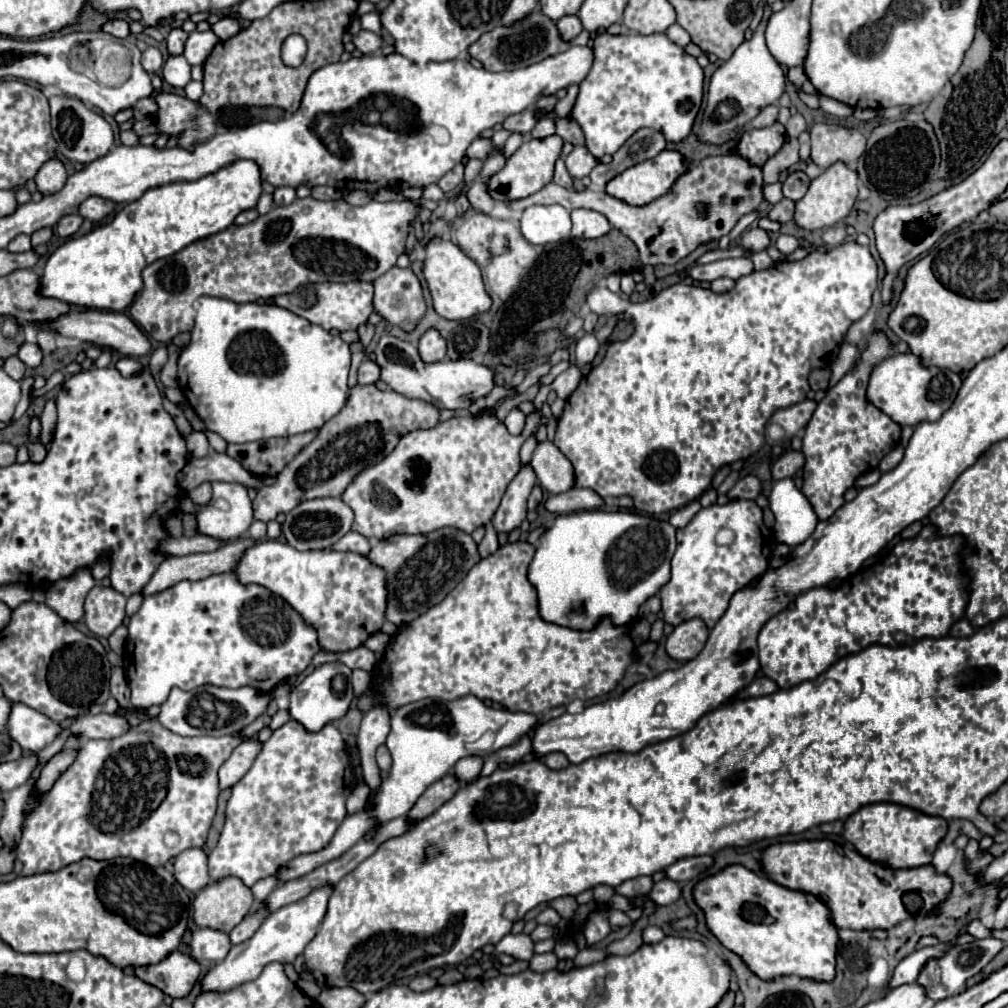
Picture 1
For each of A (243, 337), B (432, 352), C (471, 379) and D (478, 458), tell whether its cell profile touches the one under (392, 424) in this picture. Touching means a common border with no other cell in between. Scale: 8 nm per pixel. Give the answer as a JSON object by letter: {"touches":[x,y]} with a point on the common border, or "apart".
{"A":{"touches":[339,412]},"B":"apart","C":{"touches":[414,398]},"D":{"touches":[385,456]}}

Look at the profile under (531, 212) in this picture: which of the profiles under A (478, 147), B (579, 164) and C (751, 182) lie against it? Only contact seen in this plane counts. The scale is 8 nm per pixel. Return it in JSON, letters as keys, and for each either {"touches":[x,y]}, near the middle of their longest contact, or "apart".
{"A":"apart","B":"apart","C":{"touches":[549,204]}}

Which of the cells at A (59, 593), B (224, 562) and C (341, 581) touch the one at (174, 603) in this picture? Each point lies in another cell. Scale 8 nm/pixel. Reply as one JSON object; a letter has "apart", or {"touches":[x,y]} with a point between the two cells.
{"A":"apart","B":{"touches":[189,580]},"C":{"touches":[286,602]}}

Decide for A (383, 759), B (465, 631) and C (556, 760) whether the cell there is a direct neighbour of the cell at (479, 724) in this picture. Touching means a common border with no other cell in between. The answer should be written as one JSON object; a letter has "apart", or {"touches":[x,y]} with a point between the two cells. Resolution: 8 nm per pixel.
{"A":{"touches":[390,756]},"B":{"touches":[438,698]},"C":"apart"}

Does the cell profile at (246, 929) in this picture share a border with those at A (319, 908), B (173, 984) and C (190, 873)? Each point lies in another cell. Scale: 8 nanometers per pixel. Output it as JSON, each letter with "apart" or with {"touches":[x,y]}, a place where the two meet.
{"A":{"touches":[253,934]},"B":"apart","C":"apart"}

